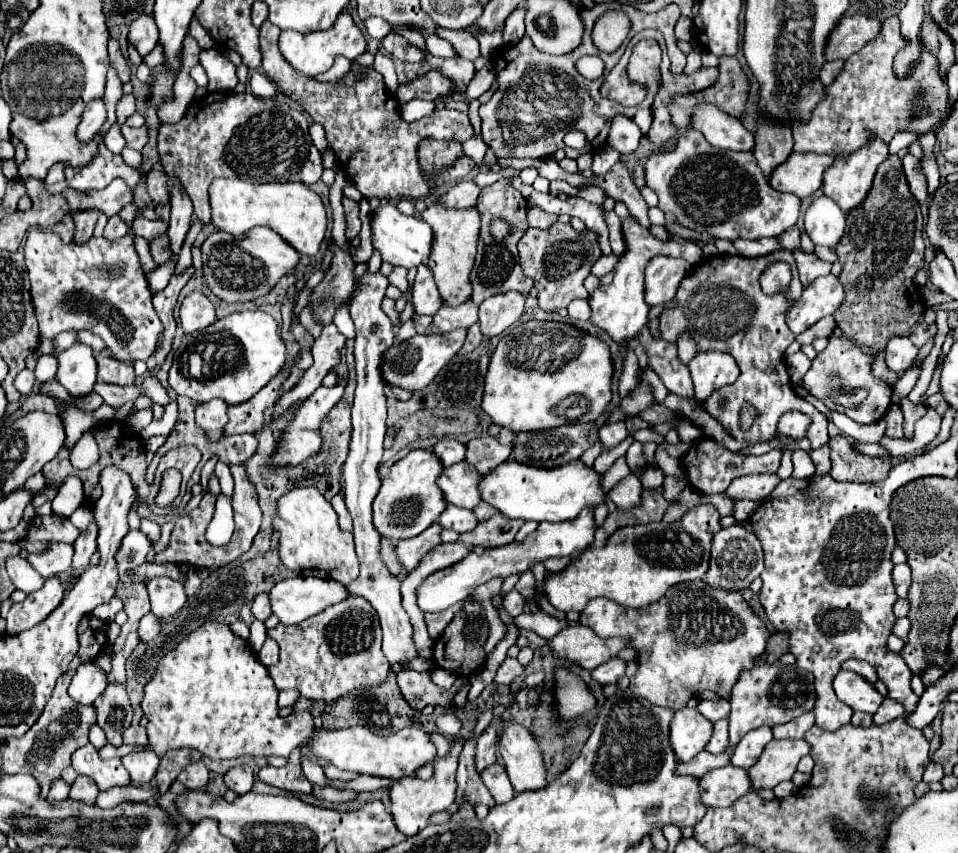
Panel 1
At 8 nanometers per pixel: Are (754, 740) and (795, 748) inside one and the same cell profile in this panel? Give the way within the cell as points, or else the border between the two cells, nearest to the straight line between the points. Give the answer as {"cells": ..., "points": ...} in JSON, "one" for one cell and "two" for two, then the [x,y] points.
{"cells":"two","points":[[748,770],[755,765],[764,748],[774,738]]}

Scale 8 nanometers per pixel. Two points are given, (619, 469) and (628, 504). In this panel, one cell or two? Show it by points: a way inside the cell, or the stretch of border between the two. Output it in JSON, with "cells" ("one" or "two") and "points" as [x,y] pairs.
{"cells":"two","points":[[608,492],[632,472]]}

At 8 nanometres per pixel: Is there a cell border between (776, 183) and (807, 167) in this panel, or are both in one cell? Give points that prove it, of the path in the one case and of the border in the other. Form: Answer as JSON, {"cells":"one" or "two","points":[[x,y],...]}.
{"cells":"one","points":[[778,176]]}

